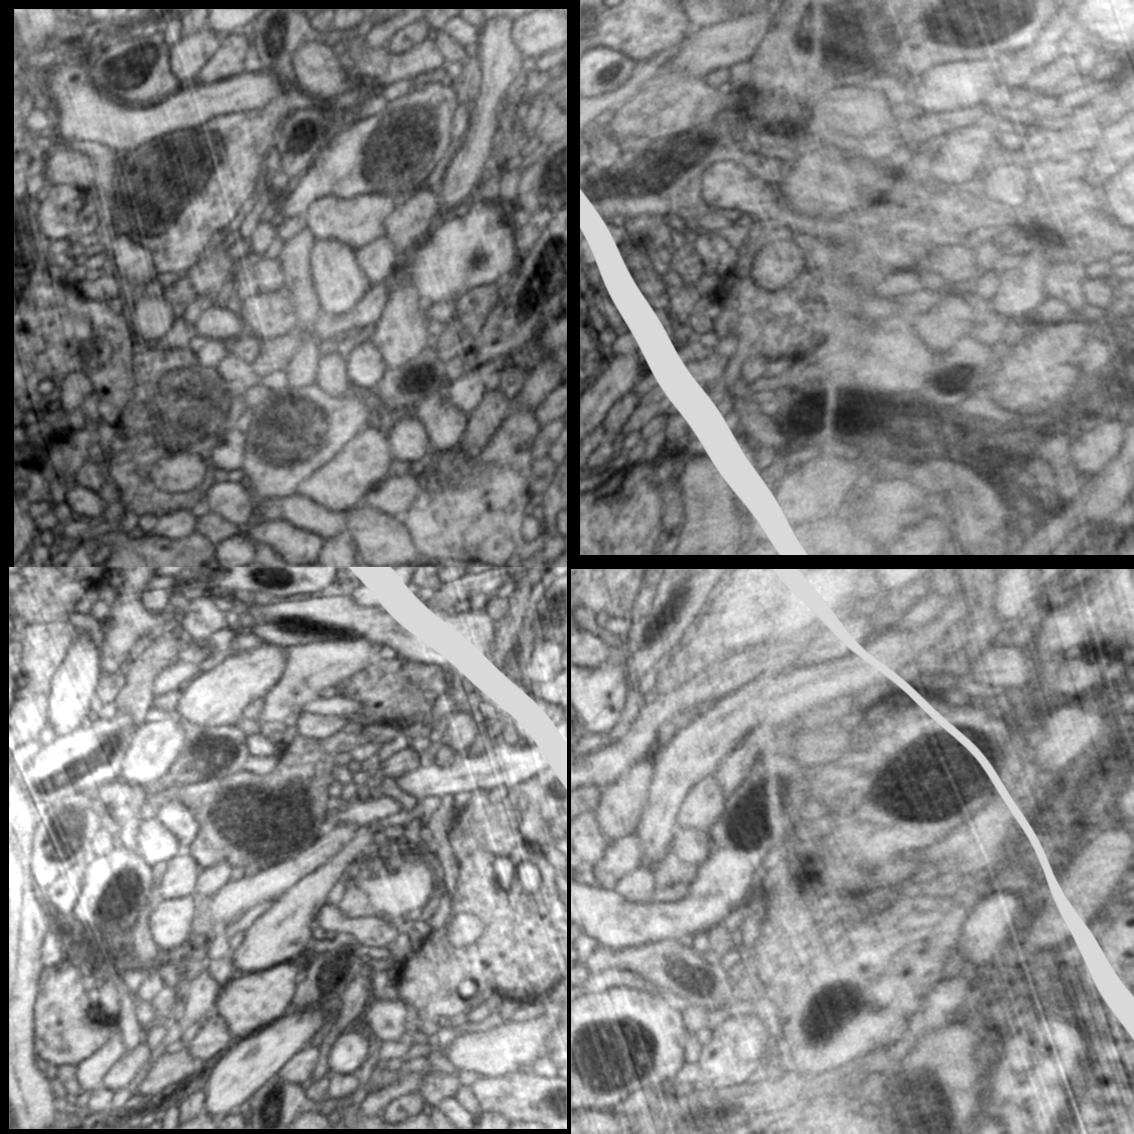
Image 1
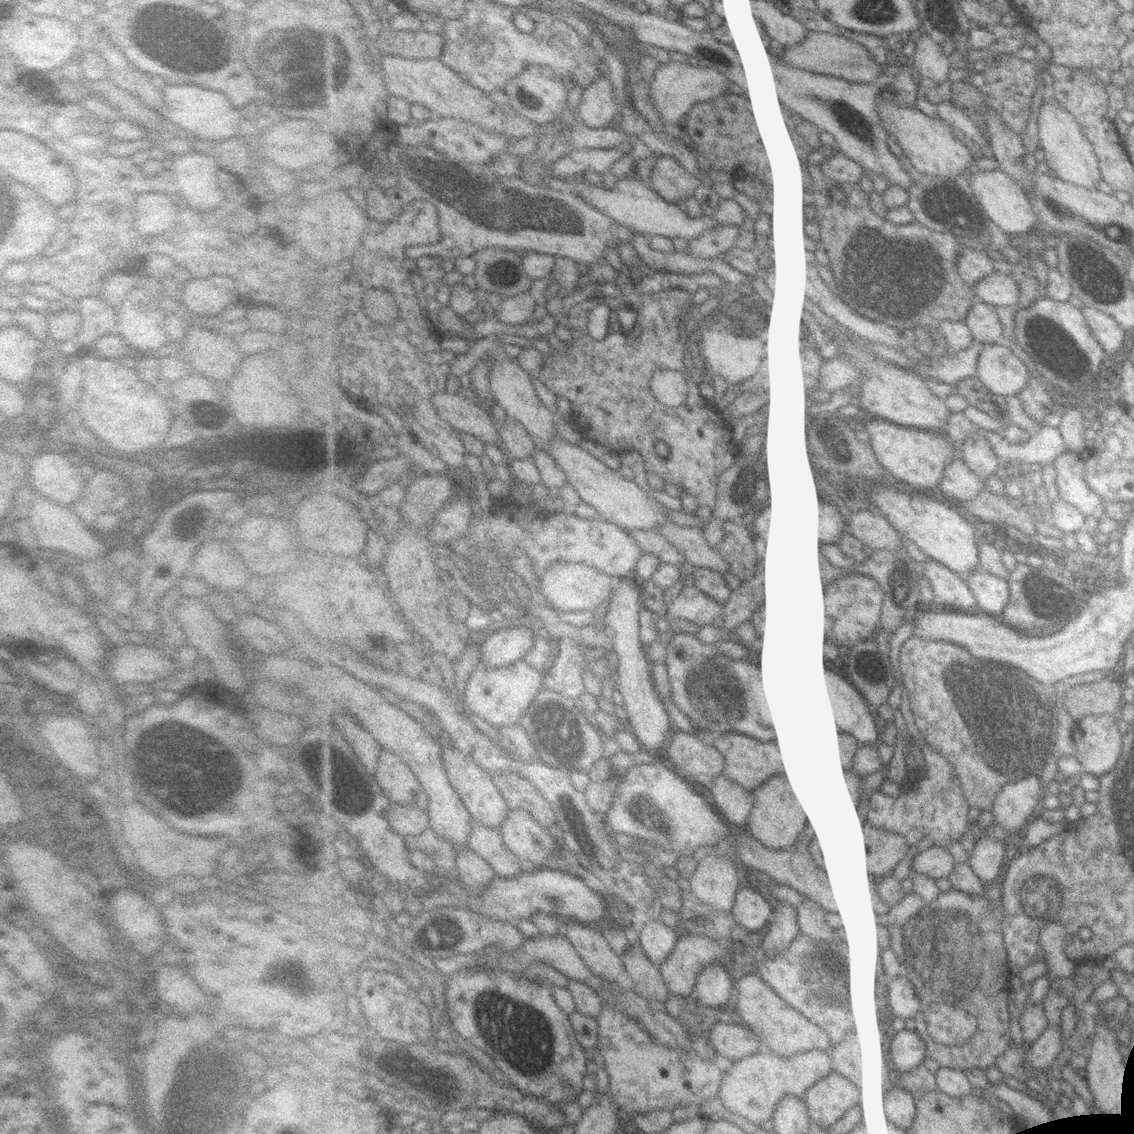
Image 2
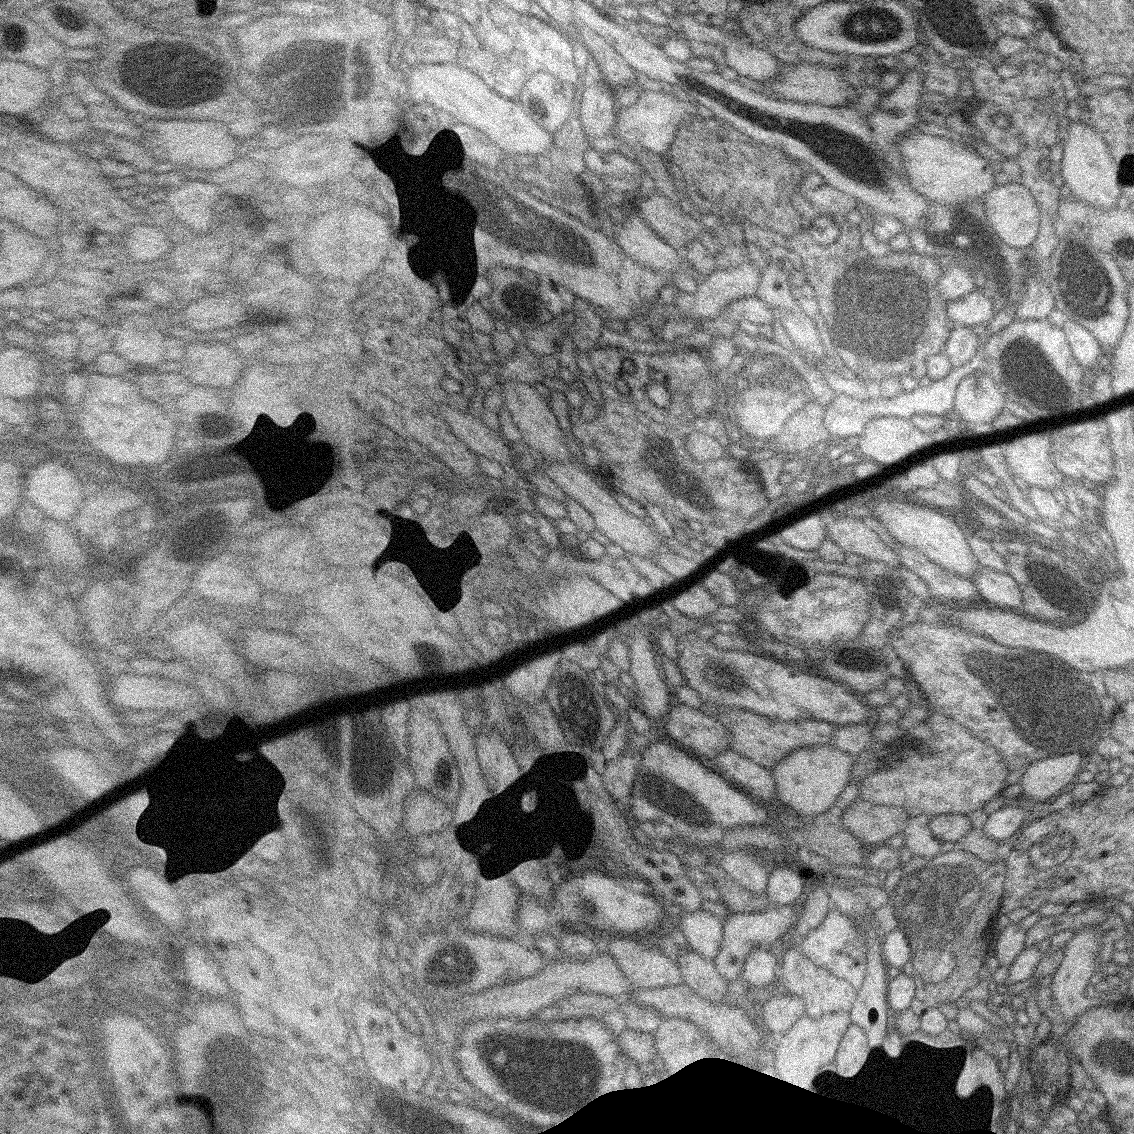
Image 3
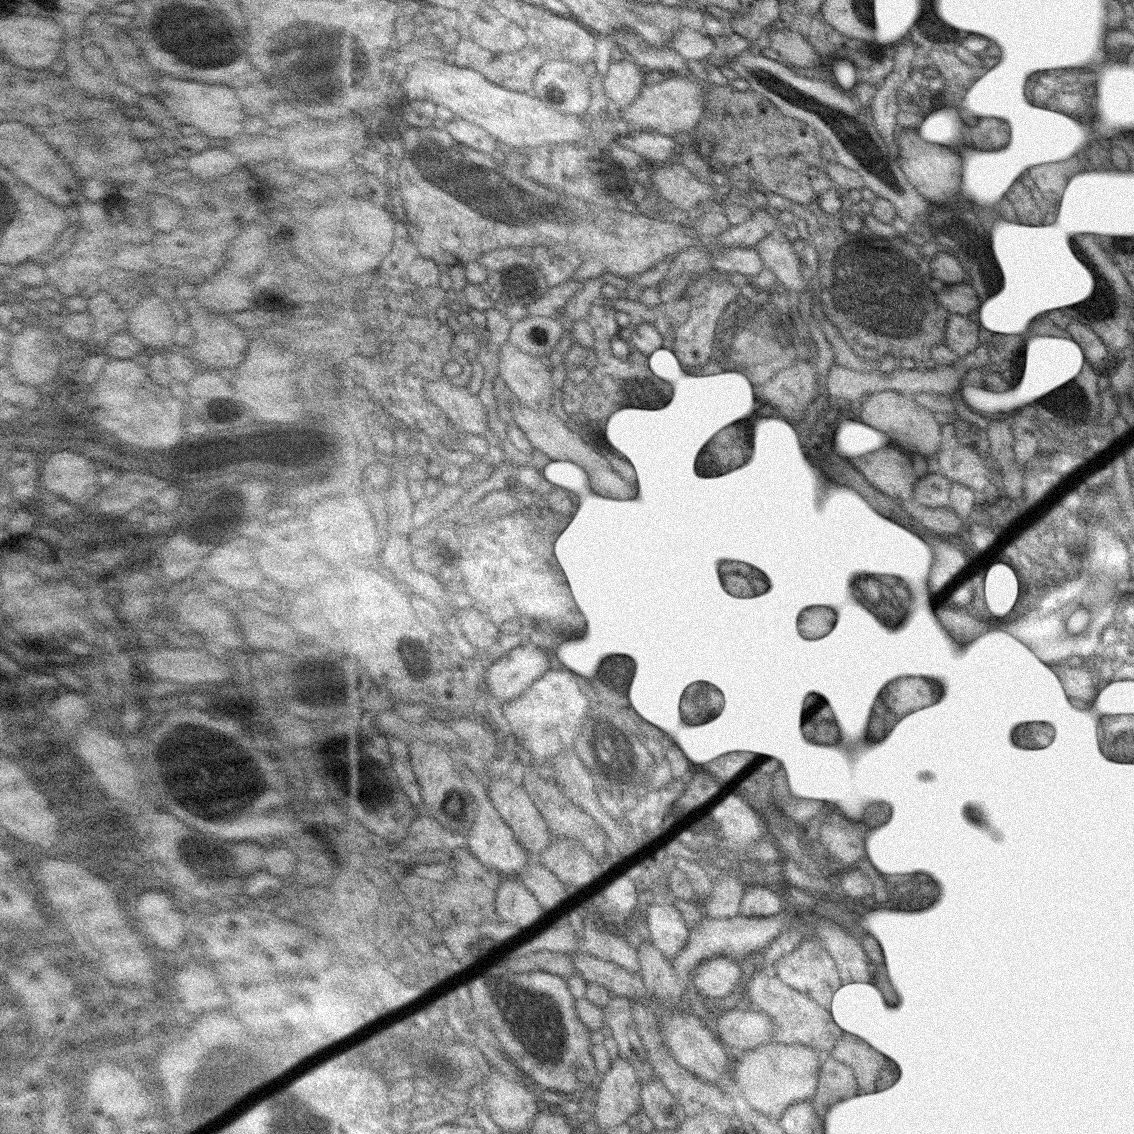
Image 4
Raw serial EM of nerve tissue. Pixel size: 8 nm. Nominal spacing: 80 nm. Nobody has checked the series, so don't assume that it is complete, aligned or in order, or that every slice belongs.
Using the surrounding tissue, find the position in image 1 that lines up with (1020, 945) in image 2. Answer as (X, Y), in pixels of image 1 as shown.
(107, 398)

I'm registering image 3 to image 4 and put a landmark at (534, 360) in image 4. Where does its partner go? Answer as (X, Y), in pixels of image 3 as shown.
(542, 393)

